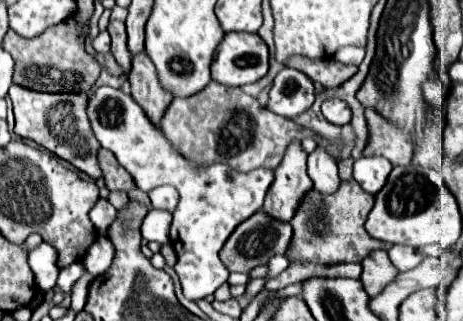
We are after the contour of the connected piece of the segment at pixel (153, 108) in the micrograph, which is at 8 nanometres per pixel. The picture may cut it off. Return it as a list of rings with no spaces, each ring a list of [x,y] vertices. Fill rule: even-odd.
[[[140,52],[132,58],[132,70],[128,74],[128,82],[132,86],[132,98],[148,112],[150,120],[158,126],[164,108],[172,102],[172,94],[162,88],[158,80],[158,72],[146,52]]]

